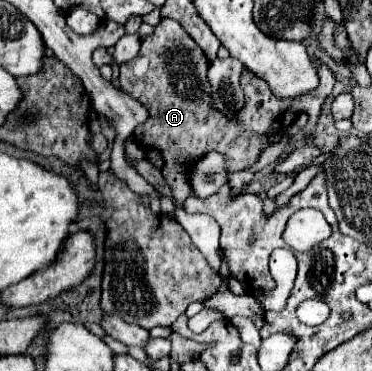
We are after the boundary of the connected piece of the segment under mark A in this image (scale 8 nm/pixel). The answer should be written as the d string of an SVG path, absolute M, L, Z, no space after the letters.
M161 19L155 33L141 39L139 57L149 59L146 72L139 72L135 67L137 59L133 59L121 65L119 73L121 91L143 103L149 111L149 119L133 131L133 141L161 153L165 161L163 175L169 181L179 205L183 205L183 201L191 195L189 171L193 163L209 151L223 153L225 167L229 171L239 171L251 167L261 151L271 145L267 137L249 137L249 133L241 133L233 119L209 109L209 61L177 21Z

